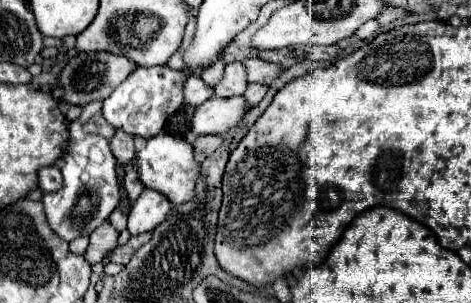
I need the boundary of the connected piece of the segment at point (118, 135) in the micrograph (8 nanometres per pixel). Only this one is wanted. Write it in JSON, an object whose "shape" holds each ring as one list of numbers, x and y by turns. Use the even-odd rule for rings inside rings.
{"shape":[[116,131,114,137,110,139,110,149,112,149,116,161,118,161,122,167,126,167,126,165,134,159,134,155,136,155,134,137,128,135,128,133,124,133,124,131]]}

